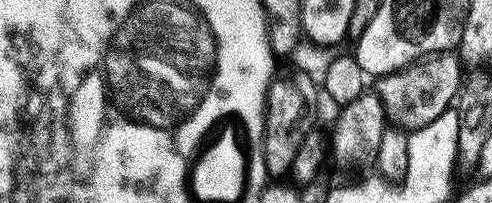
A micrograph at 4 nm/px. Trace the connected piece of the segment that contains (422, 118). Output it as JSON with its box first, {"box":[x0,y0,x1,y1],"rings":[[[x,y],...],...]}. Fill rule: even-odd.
{"box":[377,50,463,129],"rings":[[[454,50],[437,51],[422,61],[412,63],[410,67],[382,76],[378,80],[377,94],[388,116],[405,129],[418,129],[441,117],[441,113],[452,110],[454,103],[451,102],[454,101],[455,94],[459,91],[459,82],[463,79],[460,56],[455,54]]]}

